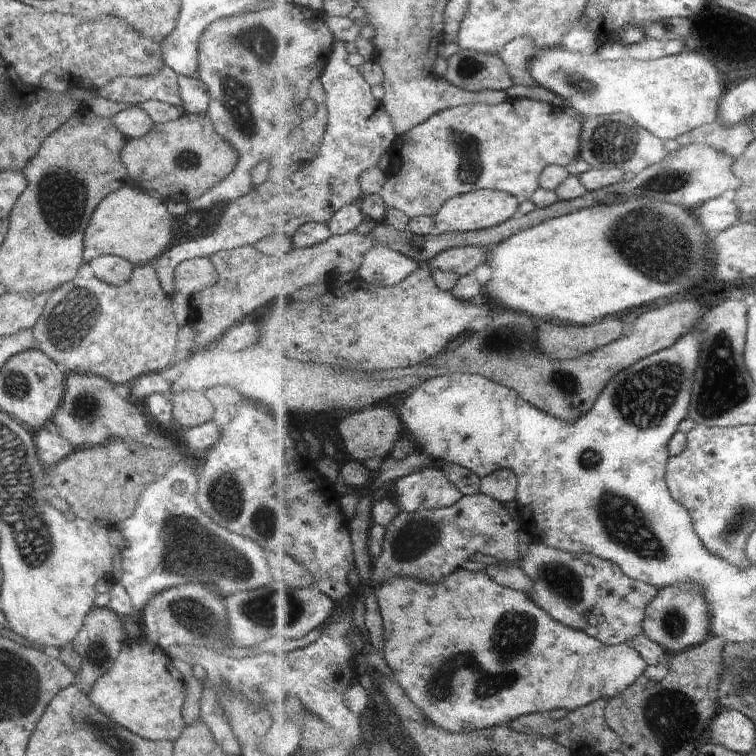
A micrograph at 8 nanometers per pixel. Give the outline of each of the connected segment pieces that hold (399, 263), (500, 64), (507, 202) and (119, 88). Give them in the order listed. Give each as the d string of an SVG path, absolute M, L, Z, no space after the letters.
M379 241L364 258L360 276L370 284L385 287L404 282L421 264L402 250Z
M462 48L448 60L447 79L470 91L505 91L514 84L512 70L503 56Z
M480 190L472 194L463 194L450 199L435 216L442 233L479 231L492 228L514 218L520 208L518 197L498 190Z
M164 65L154 75L118 77L95 91L97 96L114 102L128 102L138 106L144 101L154 99L182 108L178 77L170 67Z

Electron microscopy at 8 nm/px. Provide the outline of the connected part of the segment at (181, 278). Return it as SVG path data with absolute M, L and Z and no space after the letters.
M194 257L182 261L174 269L174 293L191 297L192 295L215 285L217 272L209 257Z

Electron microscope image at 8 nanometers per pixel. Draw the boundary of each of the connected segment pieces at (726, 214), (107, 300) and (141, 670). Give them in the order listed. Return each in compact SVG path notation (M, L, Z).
M718 197L696 208L695 213L699 216L702 227L707 228L708 234L717 235L726 228L739 224L742 211L736 200Z
M155 262L135 265L130 280L120 286L98 280L98 277L76 277L49 292L44 310L32 328L36 348L56 364L66 364L68 372L90 373L114 384L128 385L142 375L170 367L174 363L172 358L177 354L180 326L171 308L171 297L158 286Z
M144 636L126 639L112 668L91 690L87 697L99 711L143 739L173 743L185 727L180 710L186 698L186 681L180 671L171 666L171 658L164 650Z

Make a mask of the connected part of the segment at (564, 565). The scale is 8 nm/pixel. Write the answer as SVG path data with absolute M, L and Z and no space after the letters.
M536 541L529 545L529 551L523 557L522 568L534 581L531 591L526 593L556 620L569 627L583 630L609 645L633 644L638 636L646 632L646 617L650 603L657 598L660 588L653 584L630 578L621 565L592 553L574 554L559 548L552 548L547 542Z

